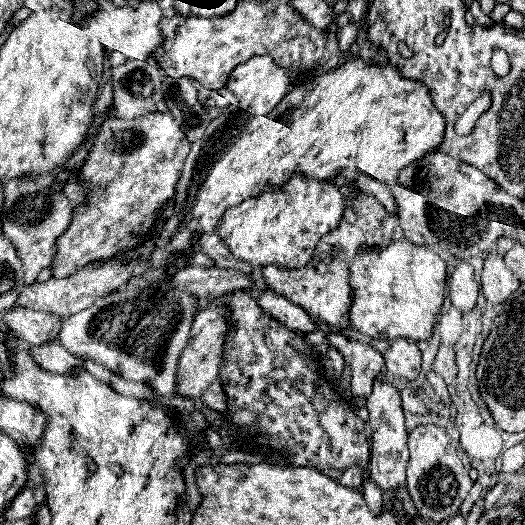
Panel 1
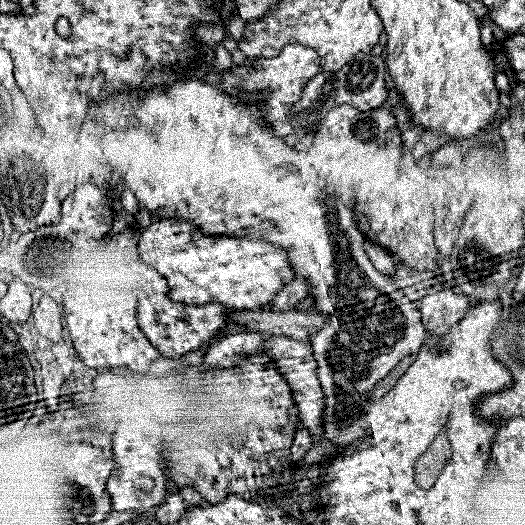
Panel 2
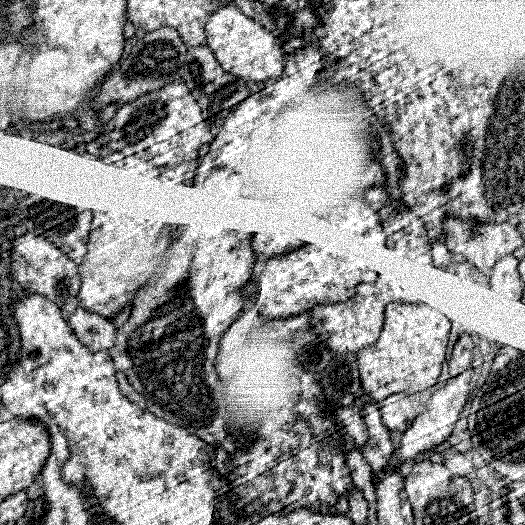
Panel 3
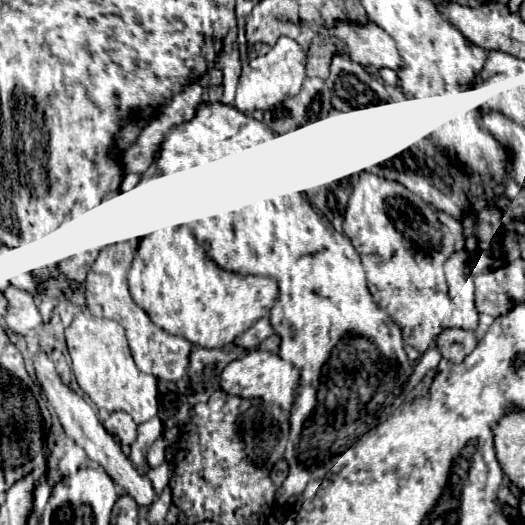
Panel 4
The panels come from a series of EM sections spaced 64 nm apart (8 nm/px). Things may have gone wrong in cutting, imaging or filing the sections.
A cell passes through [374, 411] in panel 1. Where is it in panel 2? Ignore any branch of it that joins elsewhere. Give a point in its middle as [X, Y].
[138, 486]

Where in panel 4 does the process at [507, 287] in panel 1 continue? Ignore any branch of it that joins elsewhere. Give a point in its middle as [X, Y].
[24, 314]

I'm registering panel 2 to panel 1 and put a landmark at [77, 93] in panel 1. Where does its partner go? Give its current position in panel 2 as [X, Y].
[405, 77]

